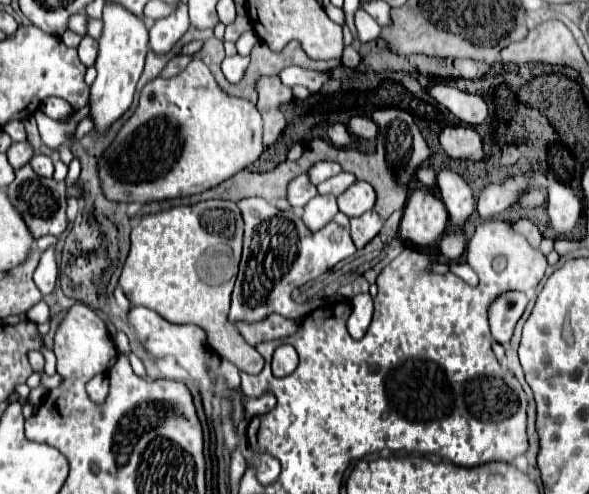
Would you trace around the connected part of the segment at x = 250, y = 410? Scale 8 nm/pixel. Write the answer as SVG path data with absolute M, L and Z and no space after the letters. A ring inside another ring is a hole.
M265 394L265 396L261 396L261 398L247 398L247 402L245 402L245 408L247 408L247 414L245 416L259 416L259 414L267 414L269 410L273 410L275 408L275 396L271 396L271 394Z

